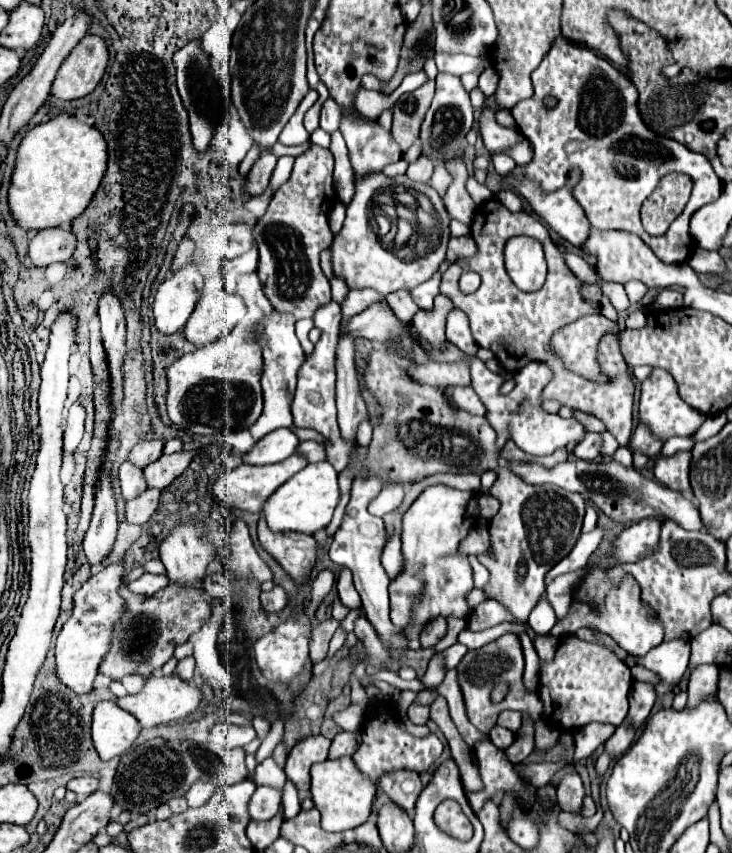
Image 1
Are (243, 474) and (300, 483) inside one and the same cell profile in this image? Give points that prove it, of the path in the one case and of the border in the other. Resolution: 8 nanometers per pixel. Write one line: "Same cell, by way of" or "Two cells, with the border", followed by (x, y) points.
Two cells, with the border (260, 513), (267, 498), (270, 498), (271, 494), (274, 494), (275, 490), (278, 490), (279, 486), (285, 484), (289, 478), (303, 470), (308, 463)

